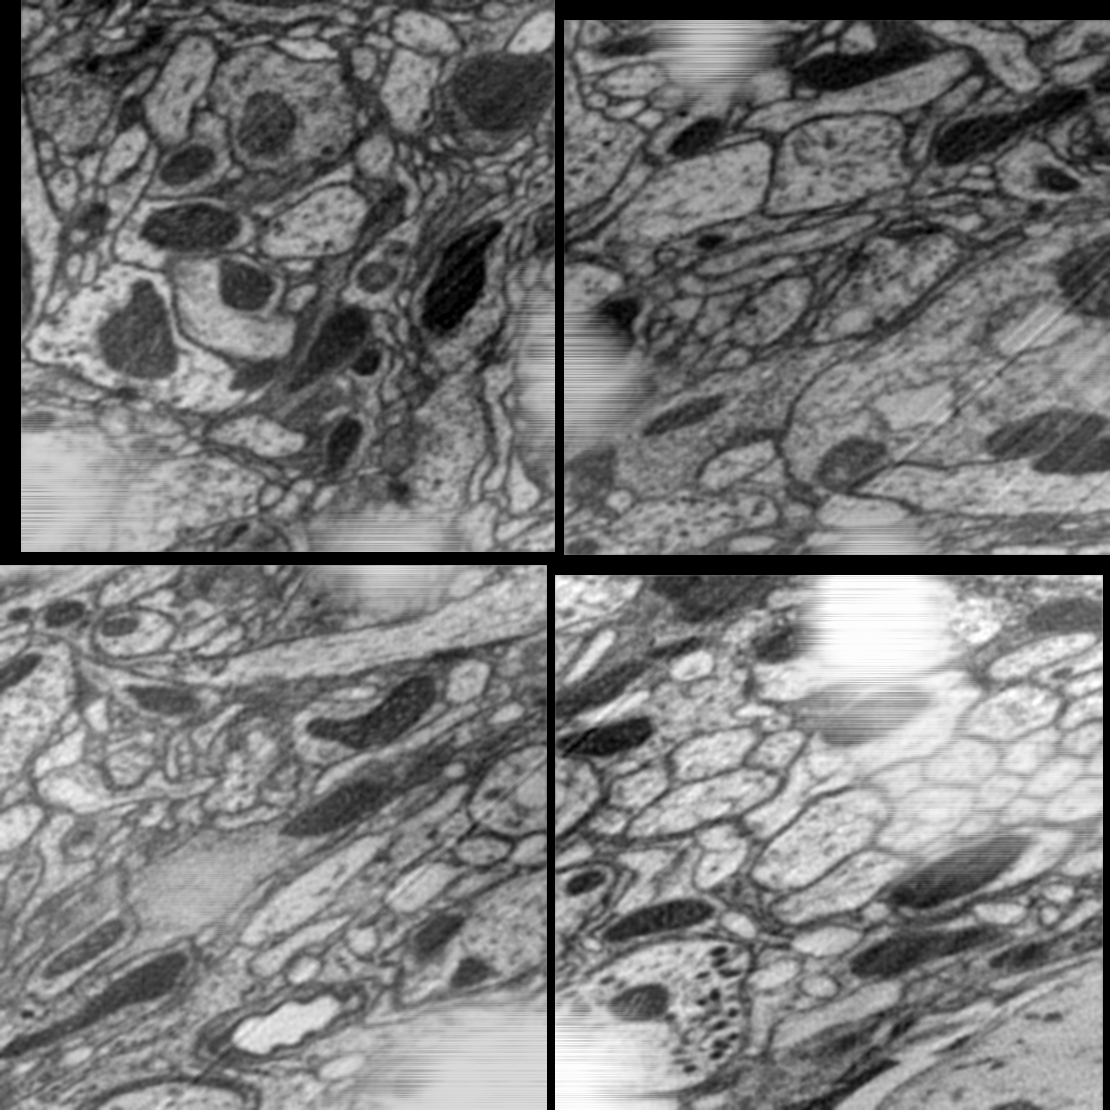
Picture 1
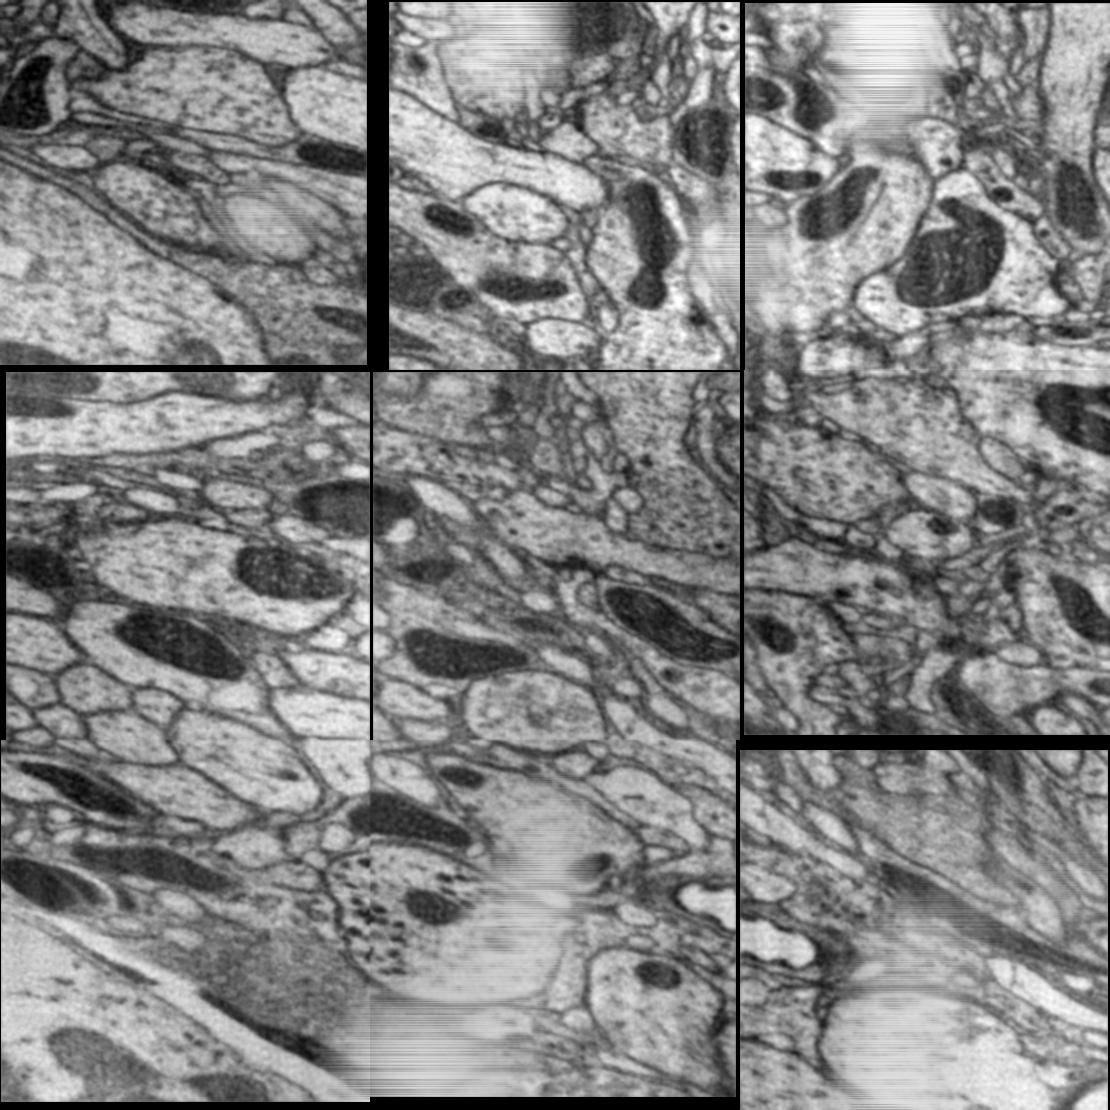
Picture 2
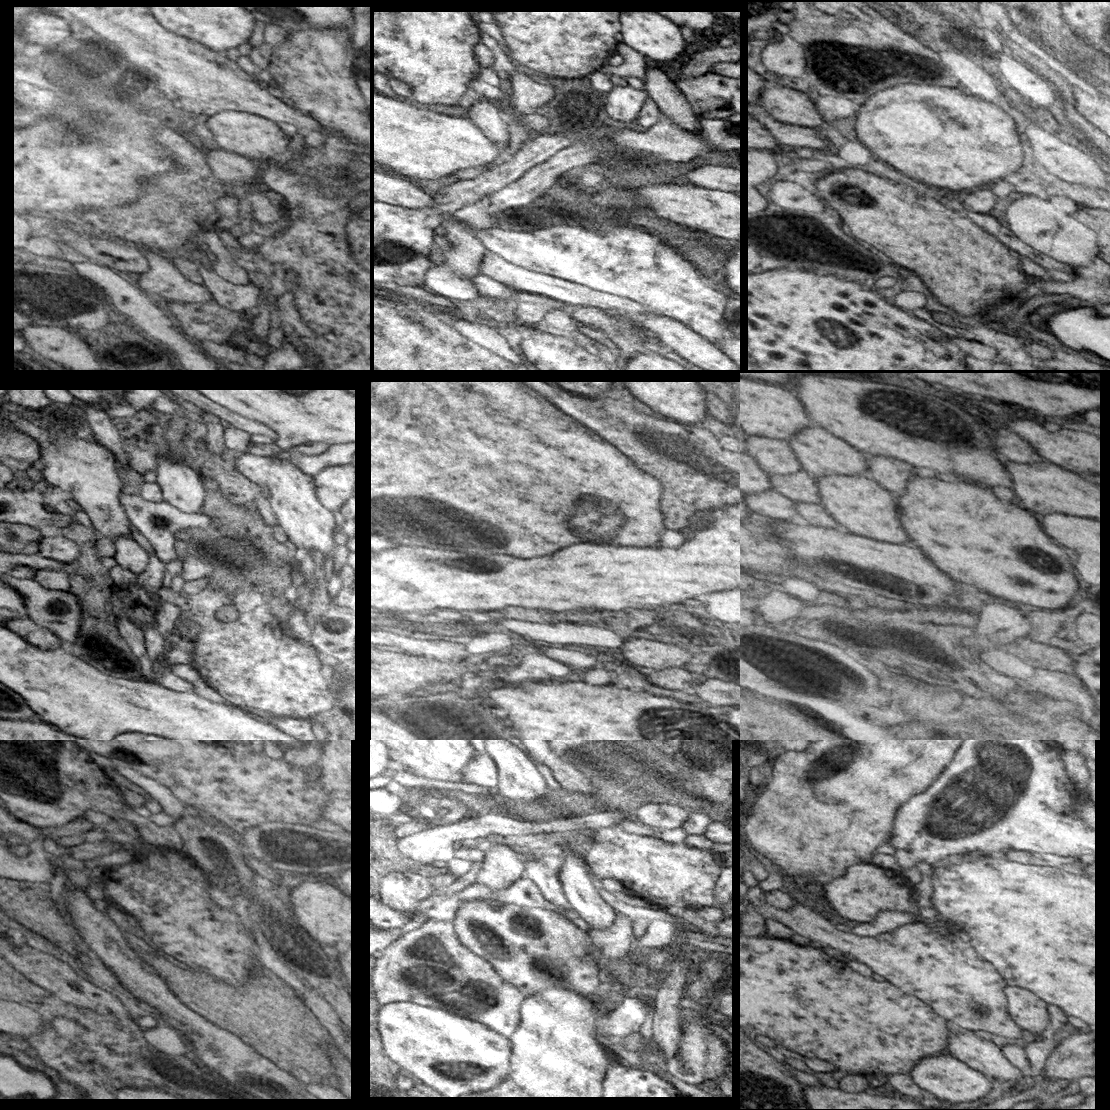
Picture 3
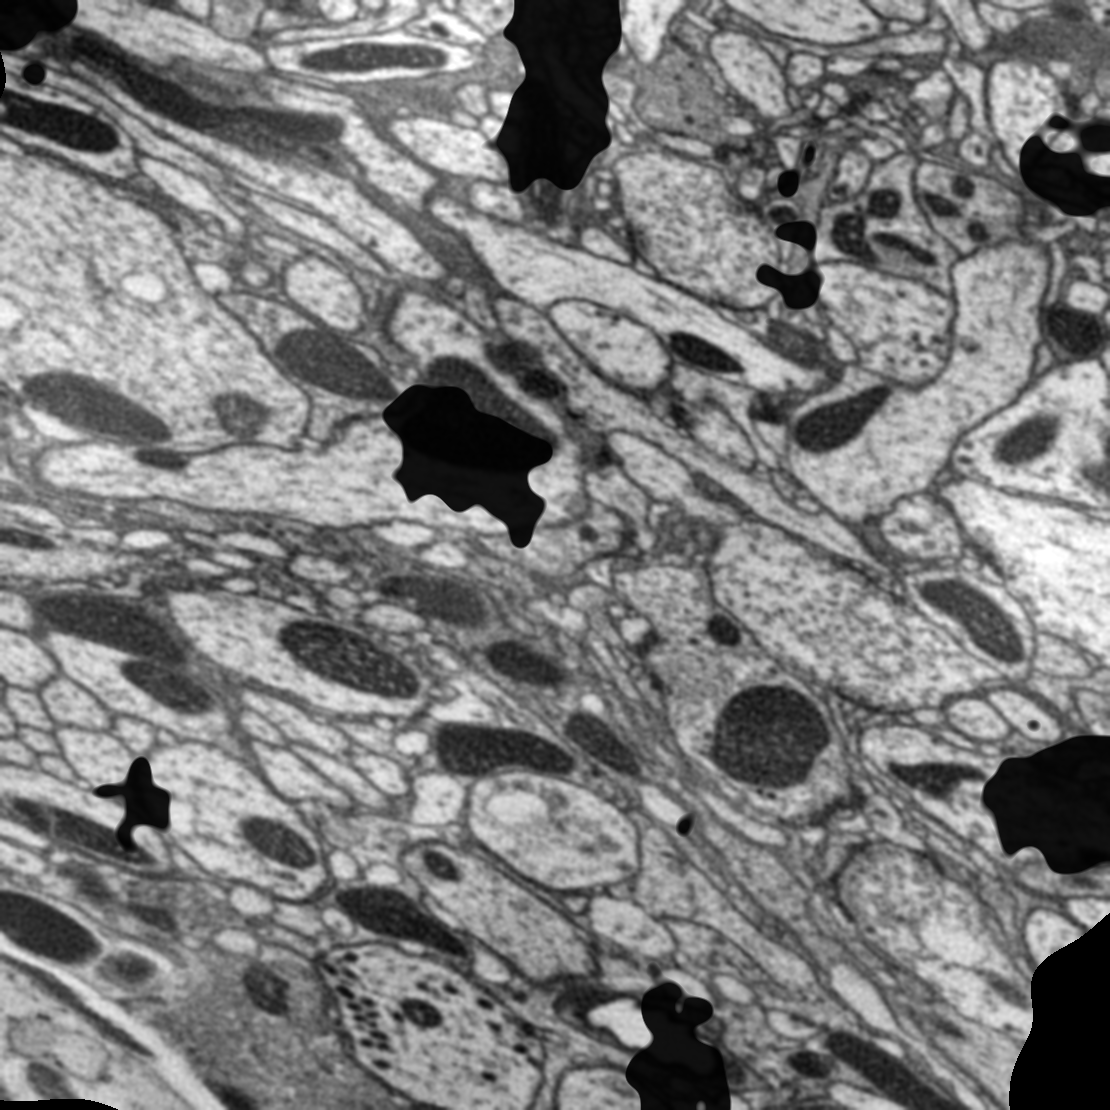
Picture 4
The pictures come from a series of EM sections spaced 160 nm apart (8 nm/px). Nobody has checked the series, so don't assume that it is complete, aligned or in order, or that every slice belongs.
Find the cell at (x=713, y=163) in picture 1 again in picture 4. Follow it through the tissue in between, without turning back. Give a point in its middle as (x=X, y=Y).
(x=540, y=273)

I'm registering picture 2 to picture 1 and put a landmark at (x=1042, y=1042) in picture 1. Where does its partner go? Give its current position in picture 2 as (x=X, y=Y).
(x=43, y=973)

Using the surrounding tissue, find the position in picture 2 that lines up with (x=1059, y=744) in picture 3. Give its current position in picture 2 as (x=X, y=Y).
(x=1032, y=205)

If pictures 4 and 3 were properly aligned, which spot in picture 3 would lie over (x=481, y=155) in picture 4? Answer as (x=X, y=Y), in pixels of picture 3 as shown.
(x=26, y=601)

